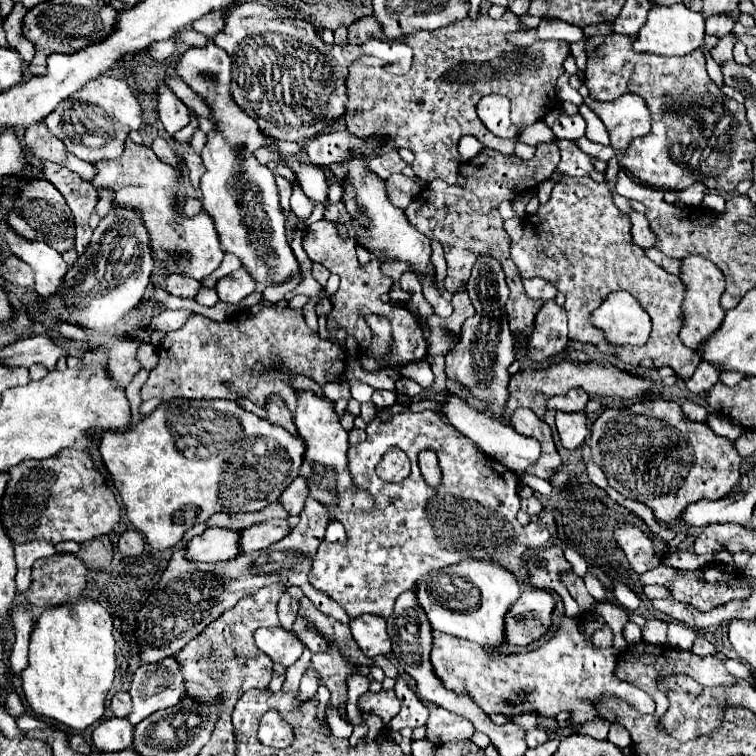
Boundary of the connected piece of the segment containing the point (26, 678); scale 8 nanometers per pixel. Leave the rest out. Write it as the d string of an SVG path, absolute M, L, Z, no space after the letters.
M82 599L74 607L60 605L38 617L30 639L30 663L22 671L22 691L34 715L82 731L104 715L114 671L112 617L100 603Z

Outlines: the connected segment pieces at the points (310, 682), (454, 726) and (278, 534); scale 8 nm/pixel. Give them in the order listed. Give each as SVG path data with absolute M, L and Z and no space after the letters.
M306 669L306 673L302 675L302 683L300 683L300 697L308 699L316 695L316 689L318 689L318 673L314 669Z
M446 709L430 711L430 719L426 727L428 727L426 737L434 745L442 745L446 741L466 741L474 733L474 725L468 719L454 715Z
M268 519L268 521L262 521L254 527L248 527L246 531L242 531L242 537L240 537L242 553L270 547L272 543L284 539L286 533L290 533L290 529L292 527L286 519Z

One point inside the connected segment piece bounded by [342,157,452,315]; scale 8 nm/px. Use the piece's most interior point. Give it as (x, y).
(382, 228)

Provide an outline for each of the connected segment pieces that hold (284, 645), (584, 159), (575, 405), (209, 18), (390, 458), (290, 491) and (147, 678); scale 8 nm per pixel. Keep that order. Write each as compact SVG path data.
M280 625L278 627L262 627L254 633L254 637L256 637L258 649L264 651L266 655L270 655L272 661L282 663L284 667L298 661L298 657L306 649L306 645L296 637L296 633L286 631Z
M566 141L566 147L562 147L562 159L556 167L556 173L560 175L572 175L572 177L578 177L578 175L588 175L594 165L592 165L592 159L582 153L572 141Z
M574 389L574 391L568 391L566 395L558 395L558 397L550 397L548 399L548 409L554 409L554 411L584 411L586 403L588 403L588 395L586 391L582 389Z
M210 11L210 13L206 13L202 19L194 21L192 27L194 27L198 33L206 35L208 39L212 39L216 33L220 33L220 31L224 29L224 15L226 15L224 11Z
M392 449L392 451L386 452L382 461L376 467L376 473L386 481L406 479L406 475L410 473L410 461L402 451Z
M296 477L280 497L280 501L284 503L284 507L288 509L290 515L298 515L306 503L306 499L308 499L308 487L306 487L306 479L302 479L302 477Z
M174 657L162 659L158 663L144 663L136 669L130 687L132 713L128 721L138 725L142 719L158 709L176 705L186 691L178 661Z

